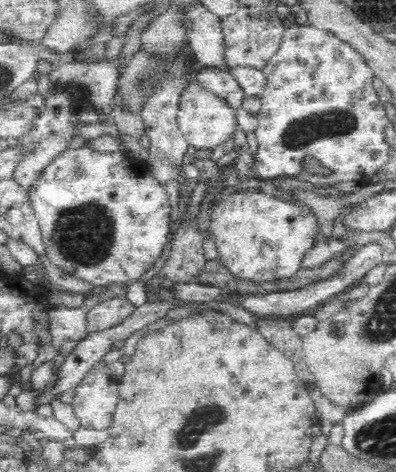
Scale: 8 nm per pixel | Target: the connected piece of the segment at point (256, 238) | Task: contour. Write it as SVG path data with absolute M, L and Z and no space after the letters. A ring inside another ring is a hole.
M257 184L244 185L241 191L228 195L219 203L213 202L211 208L211 220L209 229L213 239L217 243L217 259L225 266L229 273L237 278L245 278L251 282L273 282L291 278L301 268L301 262L308 250L315 246L315 236L321 233L317 216L311 212L311 208L305 205L301 194L296 195L295 204L263 194Z

